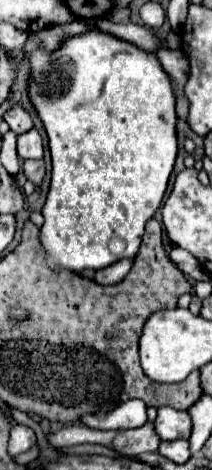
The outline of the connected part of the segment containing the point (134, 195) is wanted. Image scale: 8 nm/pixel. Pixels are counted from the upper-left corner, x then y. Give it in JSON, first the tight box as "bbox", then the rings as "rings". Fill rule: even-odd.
{"bbox":[25,18,179,272],"rings":[[[77,18],[77,20],[87,24],[87,30],[83,34],[65,36],[65,40],[61,42],[61,46],[57,50],[45,50],[43,46],[39,46],[39,48],[35,48],[31,52],[25,52],[25,58],[27,58],[29,66],[31,66],[29,88],[27,88],[29,100],[31,100],[37,116],[43,122],[43,128],[45,128],[47,136],[49,136],[49,150],[51,150],[51,158],[53,158],[51,188],[49,188],[49,194],[47,194],[47,202],[43,206],[45,224],[41,228],[41,242],[43,242],[43,248],[47,250],[49,266],[51,268],[69,268],[71,272],[81,272],[85,268],[99,270],[99,268],[105,268],[105,266],[109,266],[109,264],[113,264],[113,262],[117,262],[121,258],[137,254],[145,222],[155,214],[155,210],[159,208],[159,204],[163,200],[163,194],[167,190],[167,182],[169,182],[169,176],[173,172],[175,158],[177,158],[177,152],[179,152],[177,112],[175,112],[177,96],[175,96],[173,82],[167,76],[167,72],[163,70],[159,58],[153,52],[141,50],[133,42],[121,40],[121,38],[117,38],[117,36],[105,32],[105,30],[101,32],[97,28],[99,18],[89,18],[89,20]]]}

